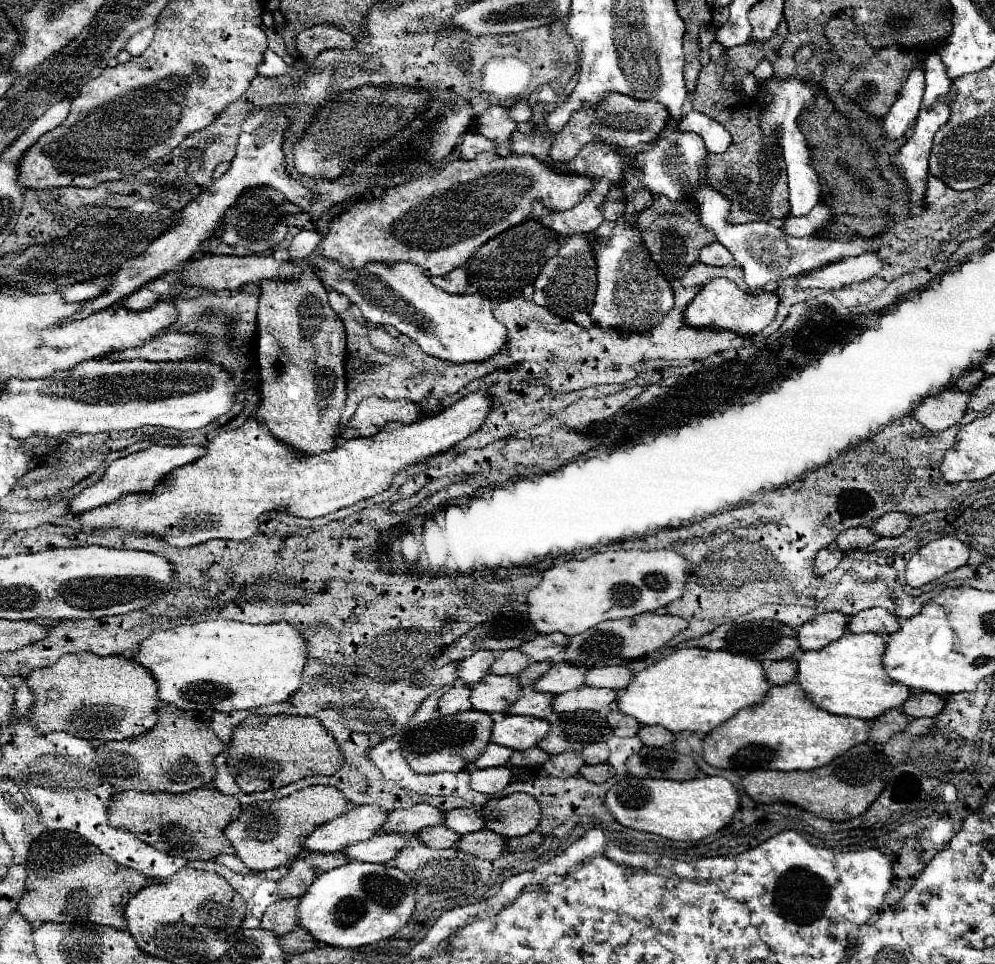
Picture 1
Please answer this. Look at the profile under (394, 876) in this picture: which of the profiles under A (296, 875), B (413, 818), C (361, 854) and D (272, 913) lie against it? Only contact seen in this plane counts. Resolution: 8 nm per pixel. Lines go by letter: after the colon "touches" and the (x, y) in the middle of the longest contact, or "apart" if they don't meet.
A: touches (318, 875)
B: apart
C: touches (369, 862)
D: touches (295, 912)

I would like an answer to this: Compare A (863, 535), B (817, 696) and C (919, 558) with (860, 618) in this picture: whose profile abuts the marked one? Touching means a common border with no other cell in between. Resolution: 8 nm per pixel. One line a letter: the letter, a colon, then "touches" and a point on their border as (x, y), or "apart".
A: apart
B: touches (865, 633)
C: apart

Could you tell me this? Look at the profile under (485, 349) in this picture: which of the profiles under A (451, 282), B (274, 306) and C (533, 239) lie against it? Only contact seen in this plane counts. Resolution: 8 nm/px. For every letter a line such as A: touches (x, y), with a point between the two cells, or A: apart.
A: touches (443, 289)
B: touches (321, 281)
C: touches (482, 295)

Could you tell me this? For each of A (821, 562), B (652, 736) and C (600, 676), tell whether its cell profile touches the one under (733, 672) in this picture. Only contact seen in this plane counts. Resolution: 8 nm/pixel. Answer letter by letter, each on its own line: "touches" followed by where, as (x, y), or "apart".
A: apart
B: touches (661, 726)
C: touches (625, 685)

